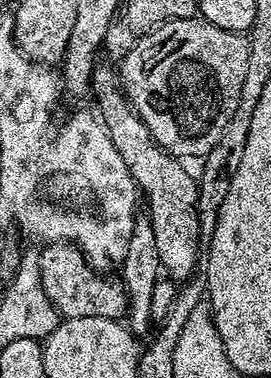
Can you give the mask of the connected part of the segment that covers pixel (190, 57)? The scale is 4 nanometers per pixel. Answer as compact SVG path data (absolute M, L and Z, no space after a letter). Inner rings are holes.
M201 16L170 18L150 30L118 63L117 78L155 143L174 158L199 160L211 151L213 144L217 144L225 124L229 124L229 116L237 112L248 65L249 38L246 33L217 28L217 24L209 24Z

